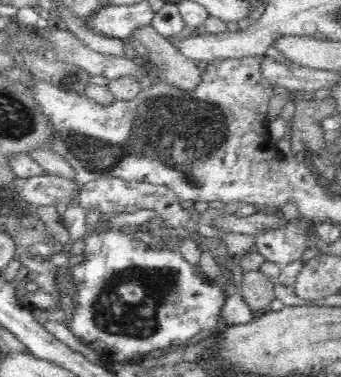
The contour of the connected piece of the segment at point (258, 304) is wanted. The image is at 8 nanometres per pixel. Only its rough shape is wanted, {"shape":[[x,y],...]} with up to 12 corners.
{"shape":[[261,271],[243,272],[240,291],[257,314],[275,299],[274,280]]}

